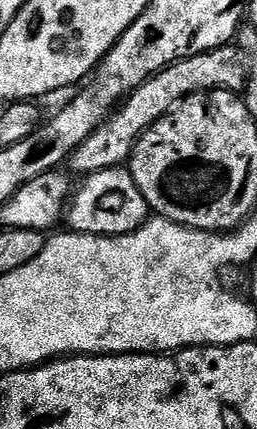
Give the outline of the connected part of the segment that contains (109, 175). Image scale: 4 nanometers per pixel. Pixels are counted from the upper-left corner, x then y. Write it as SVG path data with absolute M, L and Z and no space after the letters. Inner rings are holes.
M126 167L95 172L80 184L83 185L74 189L65 213L72 233L81 236L130 236L143 227L152 215L150 206Z

